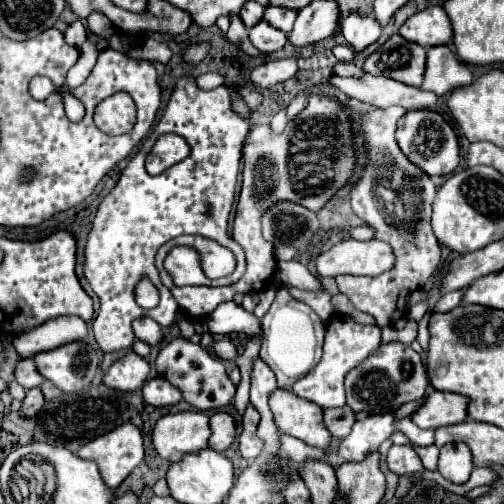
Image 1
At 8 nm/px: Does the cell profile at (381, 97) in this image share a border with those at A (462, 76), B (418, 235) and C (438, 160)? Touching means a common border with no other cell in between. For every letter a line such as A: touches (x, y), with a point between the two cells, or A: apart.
A: touches (430, 91)
B: touches (390, 106)
C: touches (421, 109)

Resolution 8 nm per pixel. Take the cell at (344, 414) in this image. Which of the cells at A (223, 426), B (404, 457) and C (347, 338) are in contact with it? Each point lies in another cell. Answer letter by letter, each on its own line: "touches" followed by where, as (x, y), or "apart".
A: apart
B: apart
C: touches (334, 407)

